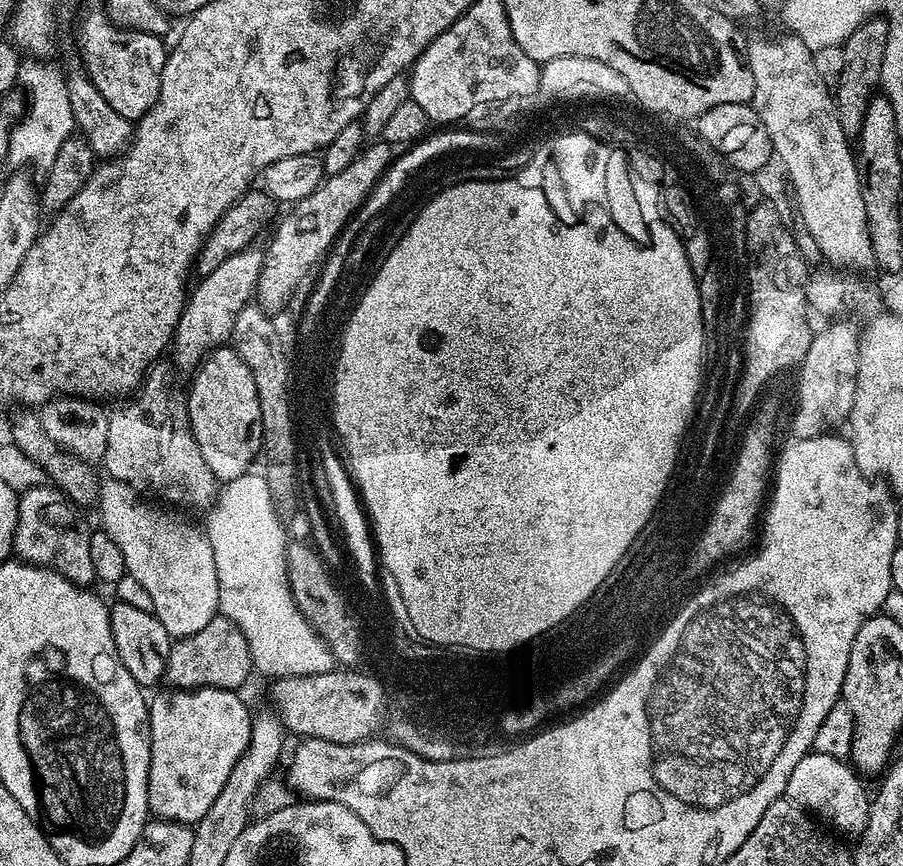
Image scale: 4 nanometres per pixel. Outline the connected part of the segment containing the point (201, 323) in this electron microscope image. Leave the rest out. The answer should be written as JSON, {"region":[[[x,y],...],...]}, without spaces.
{"region":[[[249,246],[235,252],[230,258],[226,258],[209,274],[200,276],[200,285],[191,289],[187,297],[180,320],[176,323],[176,335],[173,336],[170,345],[171,363],[177,369],[189,368],[195,370],[205,363],[206,357],[213,350],[221,347],[231,337],[234,330],[234,318],[238,318],[238,310],[249,303],[256,295],[256,283],[262,274],[262,262],[264,261],[264,248]]]}

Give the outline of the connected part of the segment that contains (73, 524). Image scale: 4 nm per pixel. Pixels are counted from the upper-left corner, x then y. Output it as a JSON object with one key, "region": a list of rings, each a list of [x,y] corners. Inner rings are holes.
{"region":[[[45,482],[19,493],[18,526],[12,547],[15,555],[25,564],[38,564],[53,568],[68,580],[81,586],[97,583],[94,562],[90,558],[90,538],[93,525],[88,525],[85,514],[66,493]]]}

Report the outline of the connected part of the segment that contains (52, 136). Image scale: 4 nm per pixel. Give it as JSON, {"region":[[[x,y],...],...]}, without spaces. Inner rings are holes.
{"region":[[[24,58],[20,61],[20,84],[26,93],[26,107],[19,117],[18,123],[12,129],[12,137],[8,143],[7,163],[9,165],[28,166],[24,164],[37,164],[40,170],[47,170],[54,162],[62,142],[66,142],[77,131],[74,114],[70,110],[70,93],[66,91],[65,69],[63,67],[60,69],[56,64],[48,63],[52,62],[44,58]]]}

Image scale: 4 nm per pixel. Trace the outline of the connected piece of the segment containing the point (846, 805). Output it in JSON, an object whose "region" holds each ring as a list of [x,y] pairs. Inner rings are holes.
{"region":[[[811,751],[806,753],[802,762],[798,762],[798,766],[794,766],[790,782],[786,782],[784,796],[829,829],[837,828],[832,830],[837,833],[845,832],[846,835],[856,838],[866,830],[866,822],[872,809],[870,792],[864,789],[860,779],[861,773],[848,760],[839,760],[830,754]]]}

